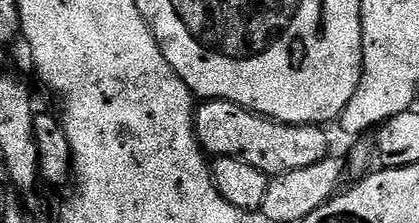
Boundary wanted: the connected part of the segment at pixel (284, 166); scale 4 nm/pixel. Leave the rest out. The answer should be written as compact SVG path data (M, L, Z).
M211 99L196 108L193 124L197 130L197 140L201 149L209 157L235 157L255 165L264 175L274 176L287 173L291 169L307 169L330 154L329 139L317 125L279 123L276 119L266 119L226 99Z

